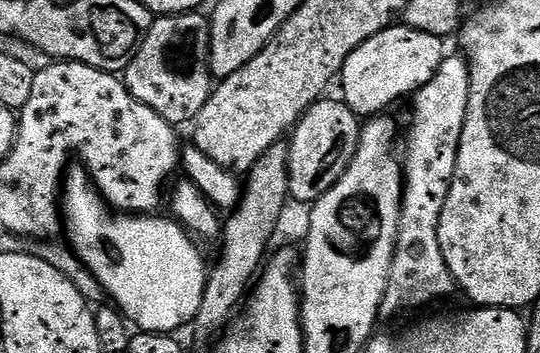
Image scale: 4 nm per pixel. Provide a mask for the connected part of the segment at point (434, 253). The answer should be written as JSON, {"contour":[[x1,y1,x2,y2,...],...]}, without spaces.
{"contour":[[446,57,440,68,436,68,436,76,412,98,414,115,410,118,410,131,404,134,402,215,392,268,382,297,380,314,383,319,426,306,433,298,446,298,456,290,454,277,448,272,448,264,444,264,444,252,440,252,438,221,456,172,460,136,464,132,470,99,470,66,465,57,457,57]]}

